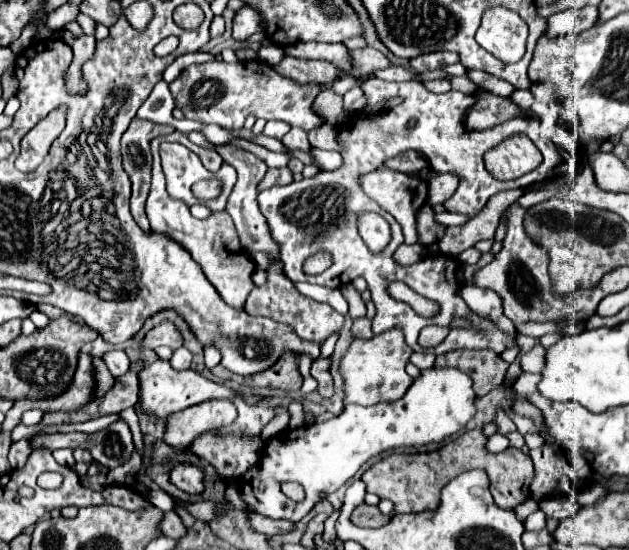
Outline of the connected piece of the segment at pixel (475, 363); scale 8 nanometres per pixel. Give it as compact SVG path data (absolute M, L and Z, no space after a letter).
M453 350L439 354L435 358L435 366L457 366L465 374L473 378L473 390L481 398L501 386L505 374L507 374L507 362L491 352L491 350Z

